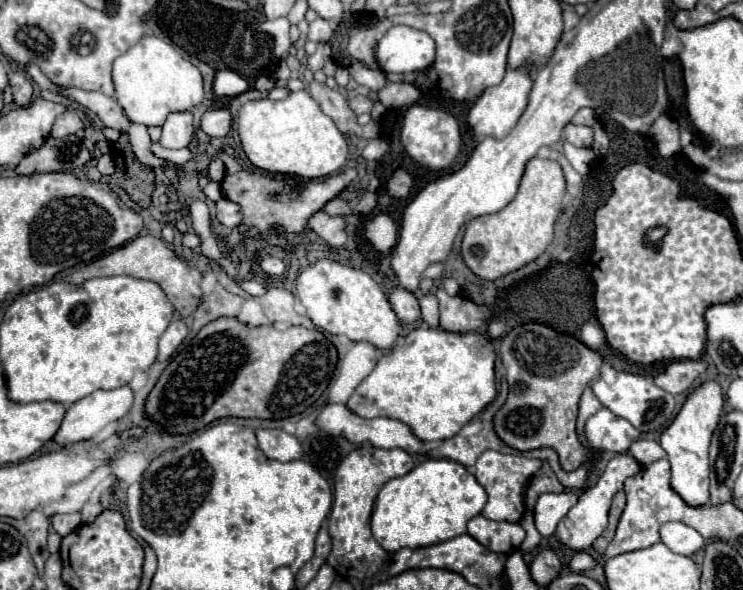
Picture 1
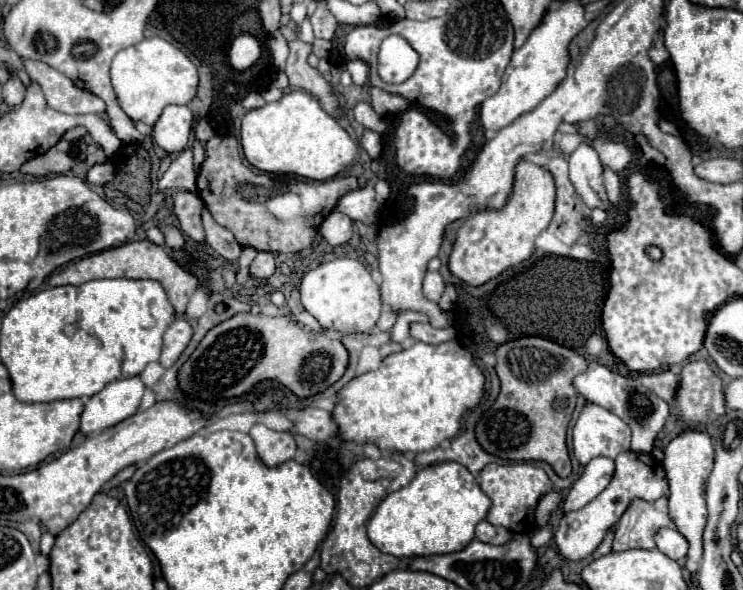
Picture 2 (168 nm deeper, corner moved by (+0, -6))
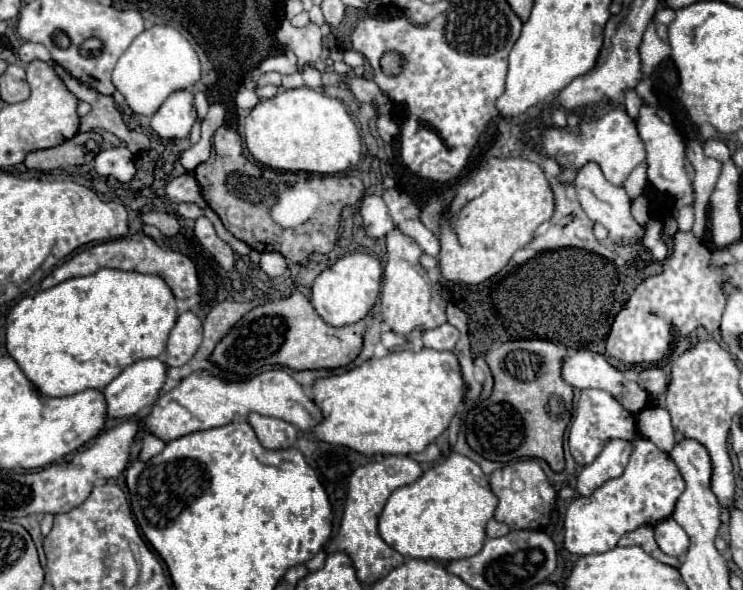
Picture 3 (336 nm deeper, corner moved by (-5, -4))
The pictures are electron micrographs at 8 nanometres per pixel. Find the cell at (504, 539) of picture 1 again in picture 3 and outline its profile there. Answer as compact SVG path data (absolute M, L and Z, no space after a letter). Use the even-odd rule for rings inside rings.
M495 519L487 523L487 537L503 537L505 533L509 533L509 527L505 523L495 521Z

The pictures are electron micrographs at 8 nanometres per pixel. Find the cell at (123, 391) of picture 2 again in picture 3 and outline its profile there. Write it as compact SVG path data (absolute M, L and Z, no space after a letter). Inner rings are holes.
M145 359L127 367L101 391L107 401L107 417L123 419L151 407L165 381L165 373L165 365L159 359Z

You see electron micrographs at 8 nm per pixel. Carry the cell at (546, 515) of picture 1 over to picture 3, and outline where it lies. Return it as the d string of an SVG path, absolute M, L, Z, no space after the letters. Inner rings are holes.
M609 441L609 445L605 445L605 449L599 453L599 457L591 465L585 465L581 469L577 477L579 495L589 497L605 481L619 477L629 461L631 449L633 447L629 441Z

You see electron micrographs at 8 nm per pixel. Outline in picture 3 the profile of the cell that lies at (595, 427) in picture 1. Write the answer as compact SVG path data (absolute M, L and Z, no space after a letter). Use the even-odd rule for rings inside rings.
M599 389L581 391L581 399L577 403L577 413L575 413L575 419L573 419L571 429L569 429L569 447L571 447L575 461L581 467L589 465L601 453L601 449L613 439L635 441L637 439L635 417L629 411L625 411L621 407L621 403L605 391L599 391Z

